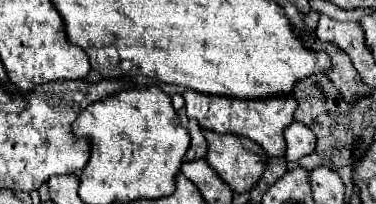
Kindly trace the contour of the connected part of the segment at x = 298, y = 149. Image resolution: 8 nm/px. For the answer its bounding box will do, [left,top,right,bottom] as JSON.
[284,121,316,161]

